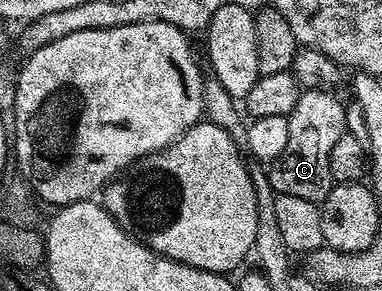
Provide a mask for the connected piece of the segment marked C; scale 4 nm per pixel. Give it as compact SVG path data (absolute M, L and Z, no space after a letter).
M305 90L299 96L293 111L288 114L287 148L283 148L283 152L277 157L277 161L272 163L267 170L269 183L274 194L299 196L302 200L311 200L320 204L333 191L335 183L329 171L331 148L334 146L335 140L339 140L339 136L346 133L345 106L336 98L335 94L328 90Z

